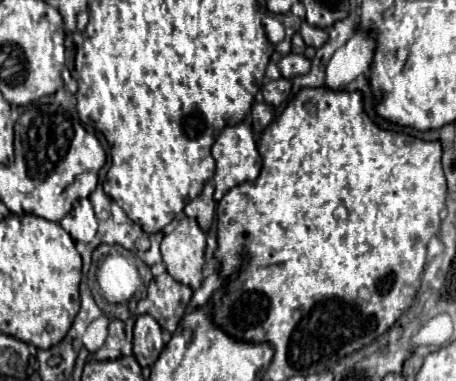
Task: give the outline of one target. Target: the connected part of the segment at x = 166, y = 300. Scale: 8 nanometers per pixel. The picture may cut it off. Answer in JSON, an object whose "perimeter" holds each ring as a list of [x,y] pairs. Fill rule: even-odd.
{"perimeter":[[[168,272],[154,278],[148,286],[148,296],[138,302],[138,314],[150,314],[166,334],[178,330],[182,316],[188,310],[193,291],[176,282]]]}

